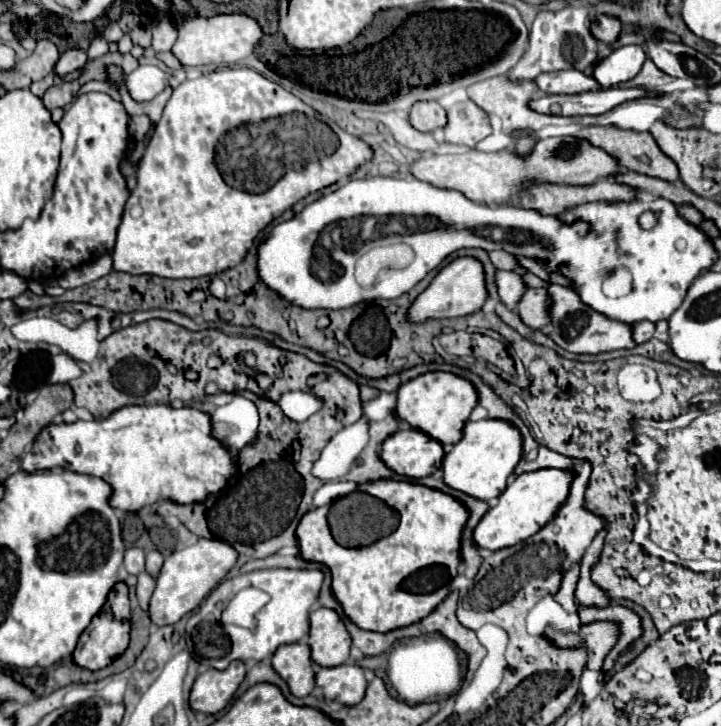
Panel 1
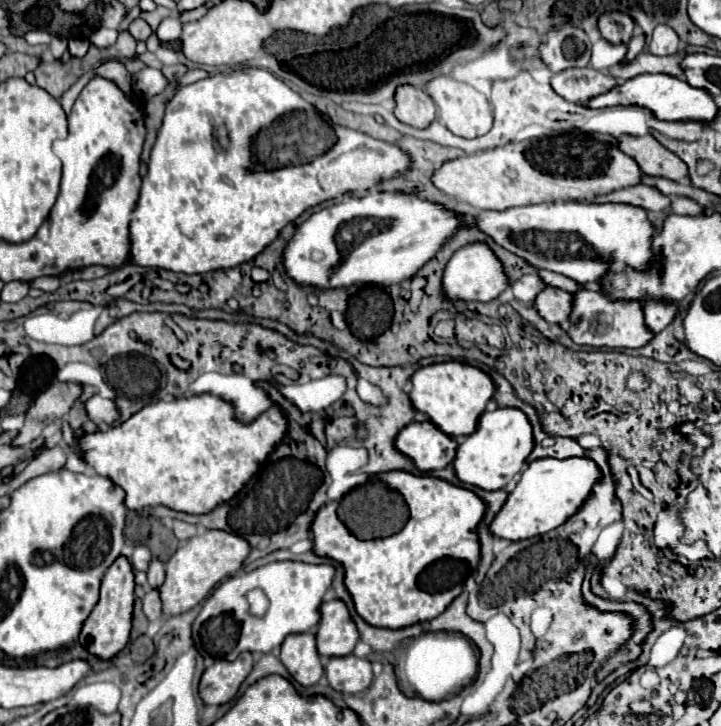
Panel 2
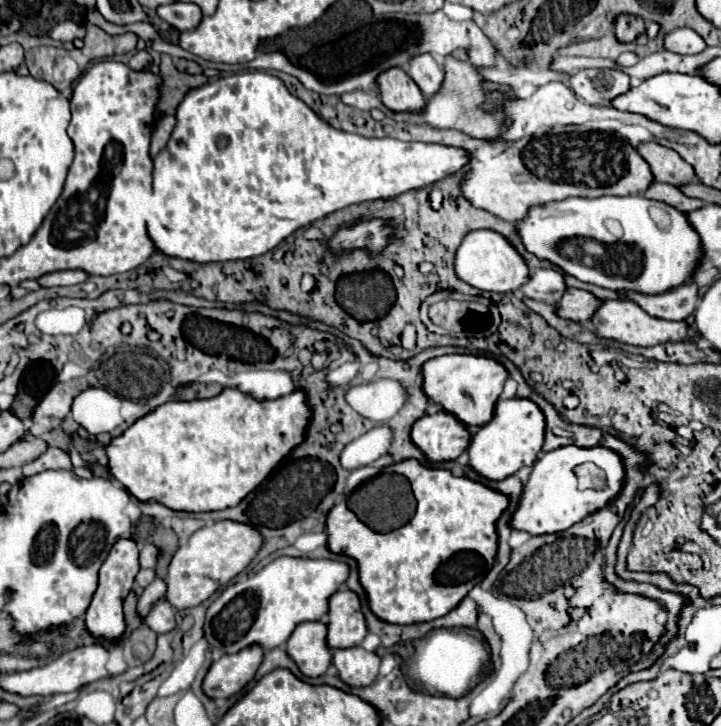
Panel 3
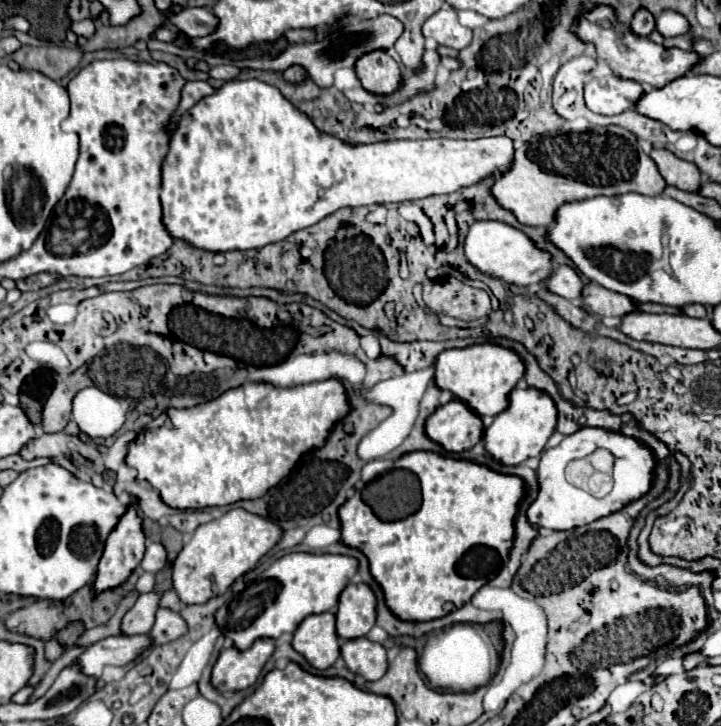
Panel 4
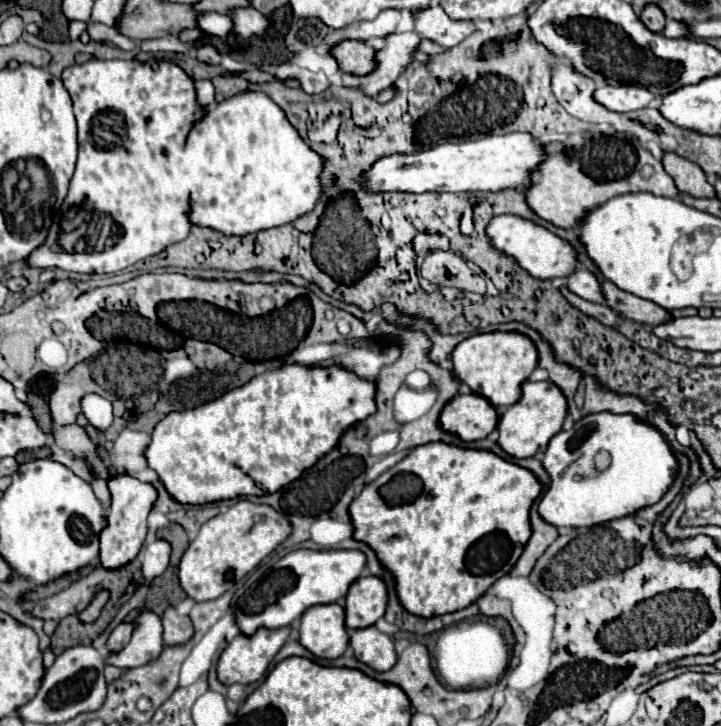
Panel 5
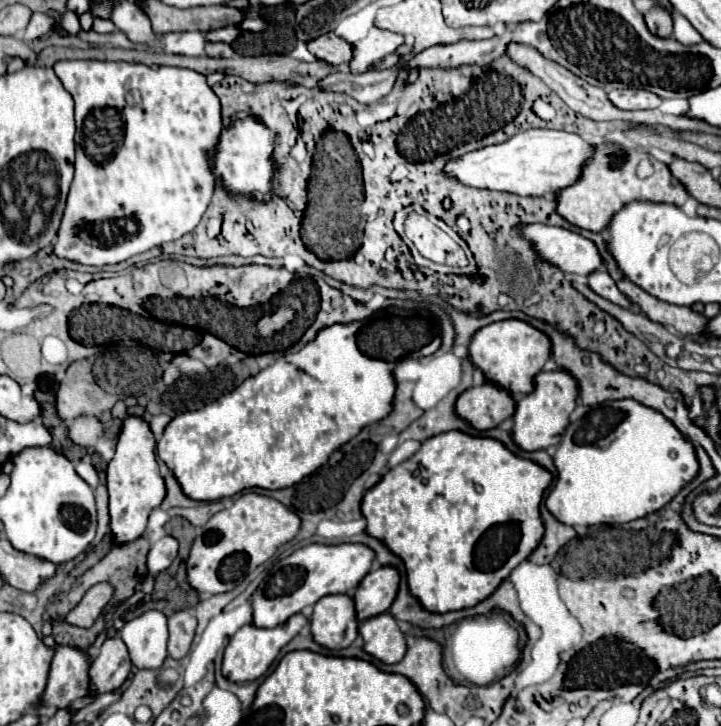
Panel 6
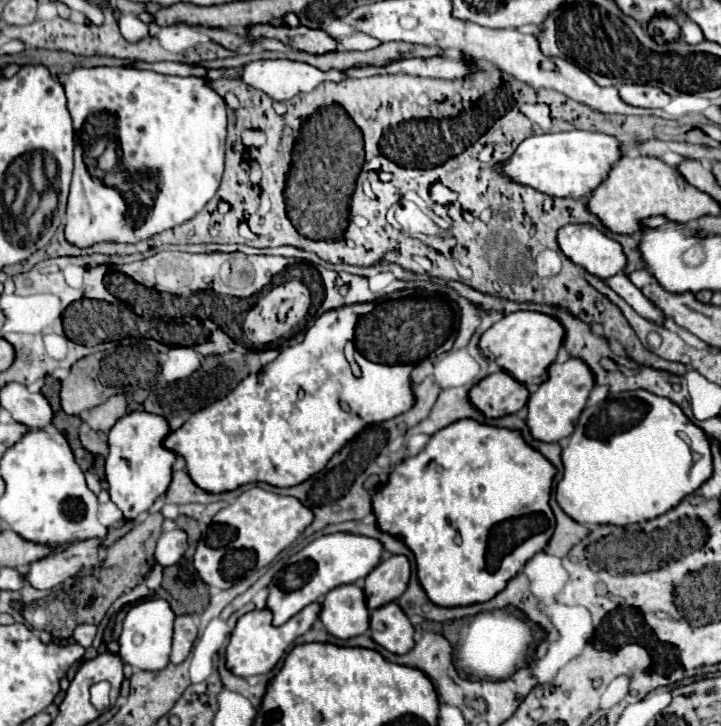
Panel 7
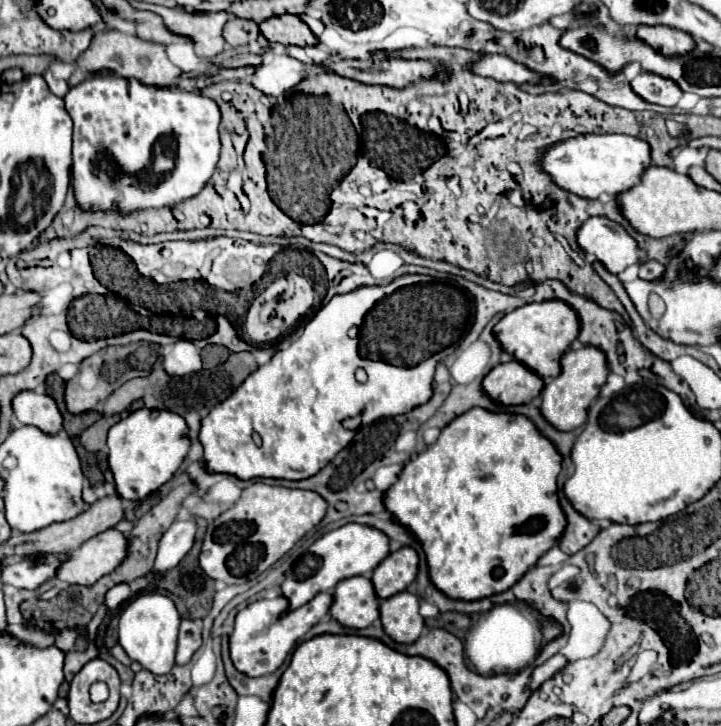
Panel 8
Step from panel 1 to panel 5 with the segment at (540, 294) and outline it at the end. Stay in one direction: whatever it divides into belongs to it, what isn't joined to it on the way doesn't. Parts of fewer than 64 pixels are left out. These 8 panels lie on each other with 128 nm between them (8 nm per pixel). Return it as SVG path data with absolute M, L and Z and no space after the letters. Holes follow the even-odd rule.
M610 280L602 282L602 290L604 290L608 306L634 322L658 326L658 324L672 320L672 314L666 308L660 308L658 304L652 304L650 300L644 300L640 296L632 296L630 292L624 292Z

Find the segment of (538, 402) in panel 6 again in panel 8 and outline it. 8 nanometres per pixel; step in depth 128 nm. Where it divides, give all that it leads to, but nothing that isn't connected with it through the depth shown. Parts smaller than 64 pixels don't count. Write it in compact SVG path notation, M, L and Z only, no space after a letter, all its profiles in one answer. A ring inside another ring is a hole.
M582 346L580 350L566 352L562 356L562 372L560 372L560 376L556 376L552 382L548 382L544 392L542 392L540 410L542 410L544 418L554 428L558 428L562 432L578 430L586 422L588 408L598 398L600 388L604 386L608 374L610 374L610 366L608 366L606 354L600 348Z

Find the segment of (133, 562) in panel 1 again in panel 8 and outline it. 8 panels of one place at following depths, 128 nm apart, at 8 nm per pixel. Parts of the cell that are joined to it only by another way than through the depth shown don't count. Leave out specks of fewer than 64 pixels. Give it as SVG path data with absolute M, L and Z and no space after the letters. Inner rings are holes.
M176 520L168 532L164 532L158 548L158 556L152 566L152 574L162 574L178 566L178 562L190 552L194 544L196 522L194 520Z

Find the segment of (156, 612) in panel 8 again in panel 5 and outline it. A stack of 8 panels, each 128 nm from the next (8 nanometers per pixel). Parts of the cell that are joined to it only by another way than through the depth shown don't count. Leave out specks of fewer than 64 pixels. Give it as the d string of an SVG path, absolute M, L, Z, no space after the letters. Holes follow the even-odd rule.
M144 610L136 618L136 632L130 644L116 654L108 654L106 662L118 668L138 668L162 654L162 620L158 614Z

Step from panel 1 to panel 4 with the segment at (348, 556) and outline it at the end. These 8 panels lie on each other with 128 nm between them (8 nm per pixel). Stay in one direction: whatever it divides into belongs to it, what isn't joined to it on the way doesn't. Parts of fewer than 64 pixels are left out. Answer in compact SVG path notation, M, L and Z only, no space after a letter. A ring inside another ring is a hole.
M408 452L394 462L392 472L366 484L362 496L356 492L340 508L342 542L368 556L370 572L382 586L388 608L392 608L400 620L436 620L470 602L470 598L504 568L514 544L514 522L522 498L524 480L520 476L500 474L484 464L442 456L438 452Z

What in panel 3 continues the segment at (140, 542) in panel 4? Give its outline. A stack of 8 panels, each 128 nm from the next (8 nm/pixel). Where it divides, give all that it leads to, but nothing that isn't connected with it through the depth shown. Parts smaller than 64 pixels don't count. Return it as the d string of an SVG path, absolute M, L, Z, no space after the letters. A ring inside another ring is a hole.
M118 538L100 568L100 584L92 596L92 602L86 610L86 626L94 636L102 636L108 640L116 640L122 636L126 624L122 616L122 600L128 596L132 582L138 574L138 548L132 538Z

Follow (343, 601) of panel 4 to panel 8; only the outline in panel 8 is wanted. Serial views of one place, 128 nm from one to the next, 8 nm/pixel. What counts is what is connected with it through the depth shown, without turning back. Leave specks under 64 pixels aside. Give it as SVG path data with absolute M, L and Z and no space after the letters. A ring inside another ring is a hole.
M402 546L400 550L386 556L372 574L378 598L384 600L406 590L418 574L418 560L418 552L410 546Z

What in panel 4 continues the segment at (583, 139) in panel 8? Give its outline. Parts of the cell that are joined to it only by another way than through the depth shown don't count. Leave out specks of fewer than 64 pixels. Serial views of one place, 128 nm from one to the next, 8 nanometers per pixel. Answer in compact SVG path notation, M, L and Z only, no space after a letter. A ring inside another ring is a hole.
M230 80L220 90L216 90L212 96L200 100L194 108L190 108L182 118L180 124L170 140L170 152L162 166L162 206L164 206L164 224L168 232L176 240L188 240L196 248L204 248L210 252L226 252L232 248L250 250L250 248L262 248L272 242L280 242L286 236L290 236L296 230L308 228L316 222L320 222L324 216L336 212L338 208L346 206L366 206L366 204L390 204L390 202L408 202L418 200L434 194L450 194L464 186L474 186L480 180L492 176L492 174L504 174L510 170L514 162L514 142L508 136L492 136L492 138L478 138L478 140L450 140L450 138L436 138L436 140L388 140L388 142L376 142L376 144L358 144L350 146L330 134L322 134L308 116L304 116L300 110L296 110L284 96L280 96L278 88L272 88L270 84L264 84L260 80Z

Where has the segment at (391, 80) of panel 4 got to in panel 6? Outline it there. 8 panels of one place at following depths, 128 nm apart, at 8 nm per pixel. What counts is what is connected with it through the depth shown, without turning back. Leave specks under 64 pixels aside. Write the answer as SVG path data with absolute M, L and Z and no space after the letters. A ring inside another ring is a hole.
M334 32L322 34L314 40L310 40L306 46L316 58L326 60L332 66L348 64L352 58L352 46L348 42L344 42L342 38L338 38Z

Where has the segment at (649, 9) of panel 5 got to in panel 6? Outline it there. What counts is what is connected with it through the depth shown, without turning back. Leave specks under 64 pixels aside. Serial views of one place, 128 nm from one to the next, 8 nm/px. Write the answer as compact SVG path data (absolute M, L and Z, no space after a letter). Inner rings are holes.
M654 6L644 18L646 18L648 30L654 36L660 36L660 38L670 38L672 36L672 18L670 18L670 12L666 8Z

